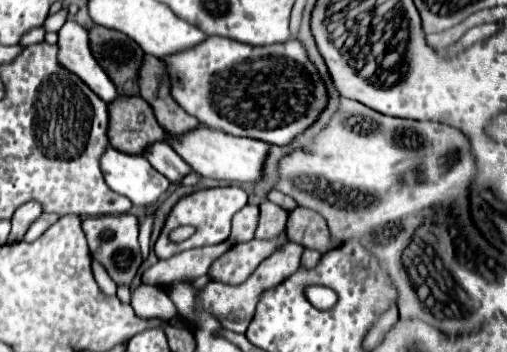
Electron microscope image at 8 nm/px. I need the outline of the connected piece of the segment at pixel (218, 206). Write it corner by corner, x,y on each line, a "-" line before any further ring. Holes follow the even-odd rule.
228,185
228,187
210,187
210,189
202,189
202,191
194,191
186,197
182,197
168,213
166,217
166,223
160,231
160,237
154,245
154,253
158,255
158,259
168,259
184,249
192,249
192,247
204,247
204,245
214,245
214,243
220,243
227,239
231,233
231,221
233,216
244,205
248,203
248,195
241,188
236,185
-
180,225
192,225
196,227
196,233
184,241
184,243
170,243
168,241
168,233
174,229
174,227
180,227

